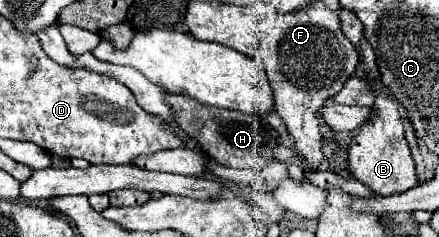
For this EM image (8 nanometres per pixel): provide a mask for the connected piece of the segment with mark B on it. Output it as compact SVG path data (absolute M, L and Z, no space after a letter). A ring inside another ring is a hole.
M370 85L370 89L376 97L372 107L372 117L366 121L366 125L358 129L348 149L352 175L372 191L408 191L418 183L418 179L416 179L414 161L408 149L408 141L404 139L398 103L392 95L386 95L380 87Z

